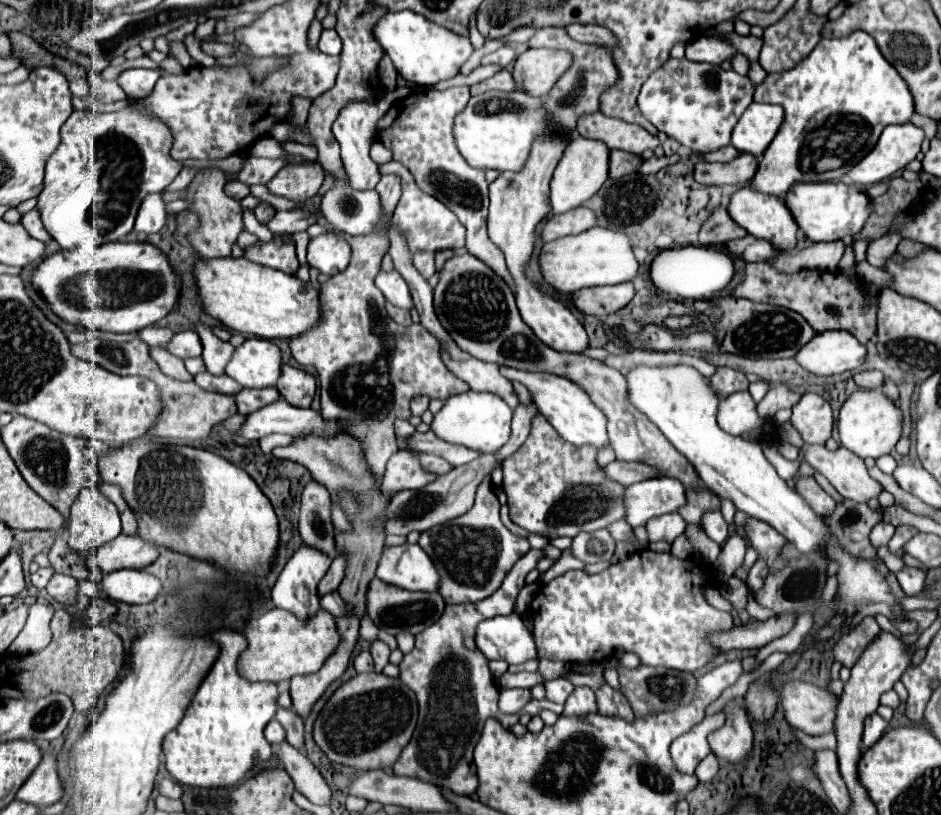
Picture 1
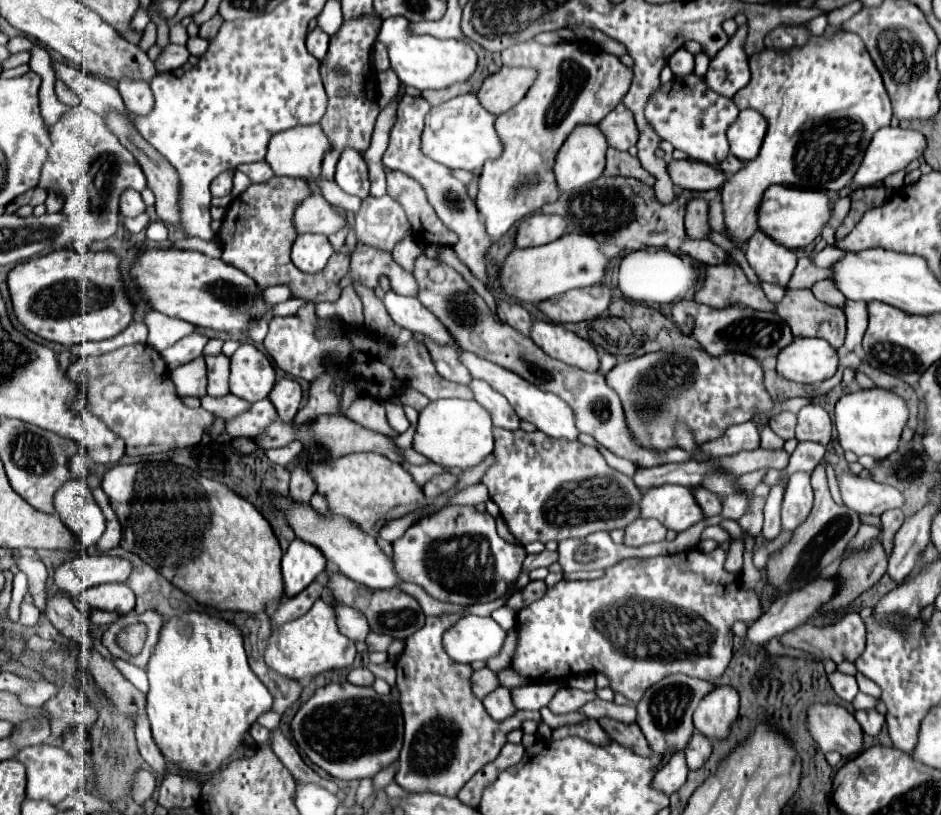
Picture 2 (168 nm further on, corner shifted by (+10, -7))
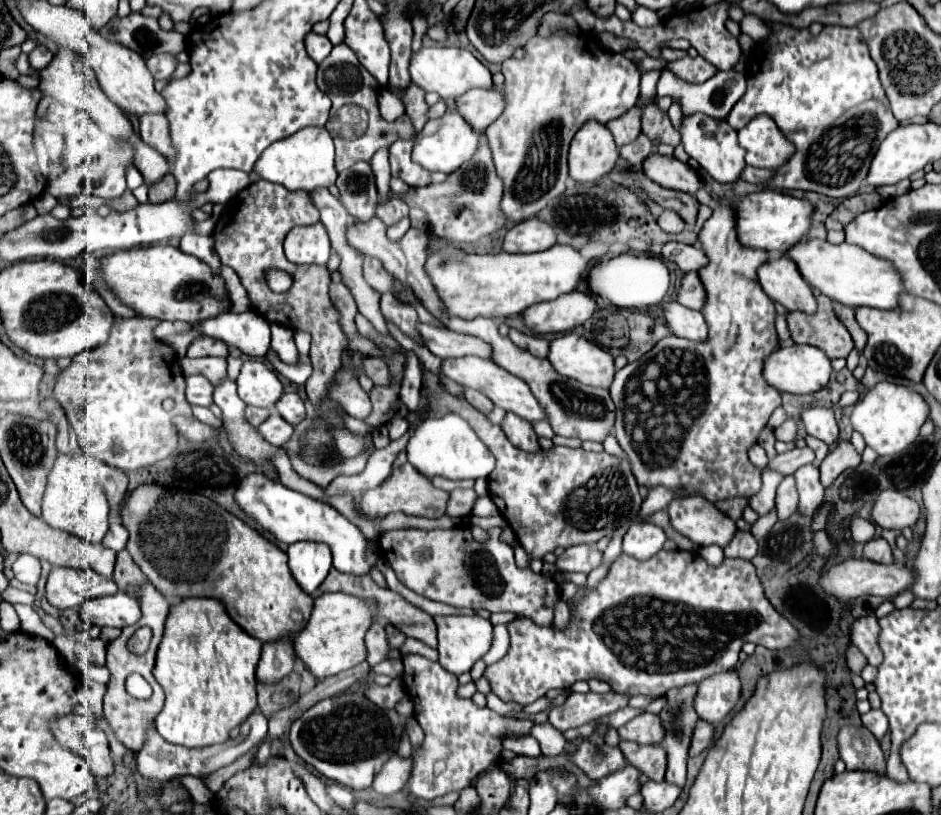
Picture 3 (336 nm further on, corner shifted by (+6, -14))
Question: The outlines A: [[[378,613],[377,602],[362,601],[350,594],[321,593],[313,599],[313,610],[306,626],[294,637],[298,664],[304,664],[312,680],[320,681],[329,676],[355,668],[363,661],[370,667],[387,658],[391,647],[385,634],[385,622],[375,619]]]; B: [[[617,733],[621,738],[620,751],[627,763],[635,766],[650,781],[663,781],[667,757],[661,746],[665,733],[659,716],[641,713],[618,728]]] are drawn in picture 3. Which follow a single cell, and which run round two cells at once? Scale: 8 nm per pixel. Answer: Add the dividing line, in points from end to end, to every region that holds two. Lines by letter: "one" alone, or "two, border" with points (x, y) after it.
A: two, border (375, 619), (367, 628), (363, 638), (366, 650), (365, 660)
B: two, border (621, 739), (628, 739), (637, 743), (660, 744)

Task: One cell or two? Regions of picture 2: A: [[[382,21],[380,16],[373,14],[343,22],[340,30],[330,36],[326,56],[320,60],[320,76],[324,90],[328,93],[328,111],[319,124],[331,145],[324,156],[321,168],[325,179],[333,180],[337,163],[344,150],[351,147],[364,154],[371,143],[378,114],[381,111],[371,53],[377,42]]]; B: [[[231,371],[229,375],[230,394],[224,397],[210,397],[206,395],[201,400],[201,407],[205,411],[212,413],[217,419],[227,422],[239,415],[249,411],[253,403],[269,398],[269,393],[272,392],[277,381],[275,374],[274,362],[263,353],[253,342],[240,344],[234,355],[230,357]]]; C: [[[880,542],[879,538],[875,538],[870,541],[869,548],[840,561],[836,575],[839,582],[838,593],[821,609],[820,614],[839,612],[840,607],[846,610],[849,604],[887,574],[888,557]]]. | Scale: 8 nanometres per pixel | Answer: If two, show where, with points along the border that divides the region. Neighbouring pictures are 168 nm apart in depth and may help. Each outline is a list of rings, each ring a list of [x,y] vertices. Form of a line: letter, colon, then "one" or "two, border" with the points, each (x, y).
A: one
B: two, border (230, 394), (235, 394), (251, 404)
C: one

